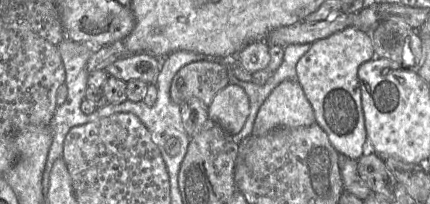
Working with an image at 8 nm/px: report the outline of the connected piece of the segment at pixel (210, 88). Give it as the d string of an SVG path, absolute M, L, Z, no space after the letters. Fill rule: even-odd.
M200 60L183 66L171 82L171 100L181 105L185 100L197 97L209 107L215 95L230 83L228 64L229 61Z

